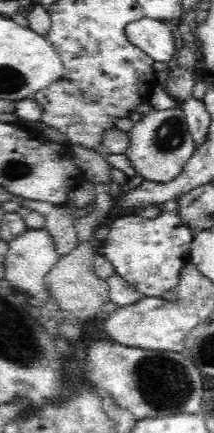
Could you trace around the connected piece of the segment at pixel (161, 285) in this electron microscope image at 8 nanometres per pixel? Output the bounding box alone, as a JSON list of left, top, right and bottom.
[97,212,195,298]

